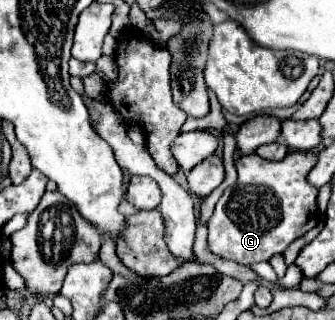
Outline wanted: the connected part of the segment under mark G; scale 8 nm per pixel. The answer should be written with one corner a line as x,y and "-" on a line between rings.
296,150
290,152
290,154
286,154
286,158
280,160
280,162
268,162
268,160
260,158
258,154
248,154
248,156
238,158
238,160
236,160
238,180
236,180
234,186
228,186
228,188
224,190
222,198
218,200
218,204
216,204
216,208
214,208
214,216
212,216
210,222
208,222
208,250
210,250
212,254
224,258
224,260
234,260
234,262
238,262
238,264
246,264
246,266
248,266
248,264
254,264
254,262
270,260
274,254
282,254
282,252
290,246
290,242
294,242
296,238
300,238
300,236
304,236
308,230
312,230
312,228
316,226
316,222
318,222
318,214
316,214
316,210
318,210
318,206
316,206
318,190
306,182
306,174
310,172
310,168
312,168
314,164
316,164
316,154
314,154
314,152
296,152

